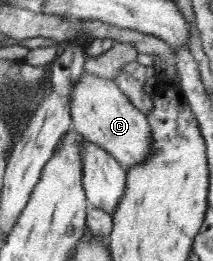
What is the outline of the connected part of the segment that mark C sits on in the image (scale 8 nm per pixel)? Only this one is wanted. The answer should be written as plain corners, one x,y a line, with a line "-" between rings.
84,71
71,91
71,128
110,153
126,170
152,154
153,139
147,114
134,107
114,79

